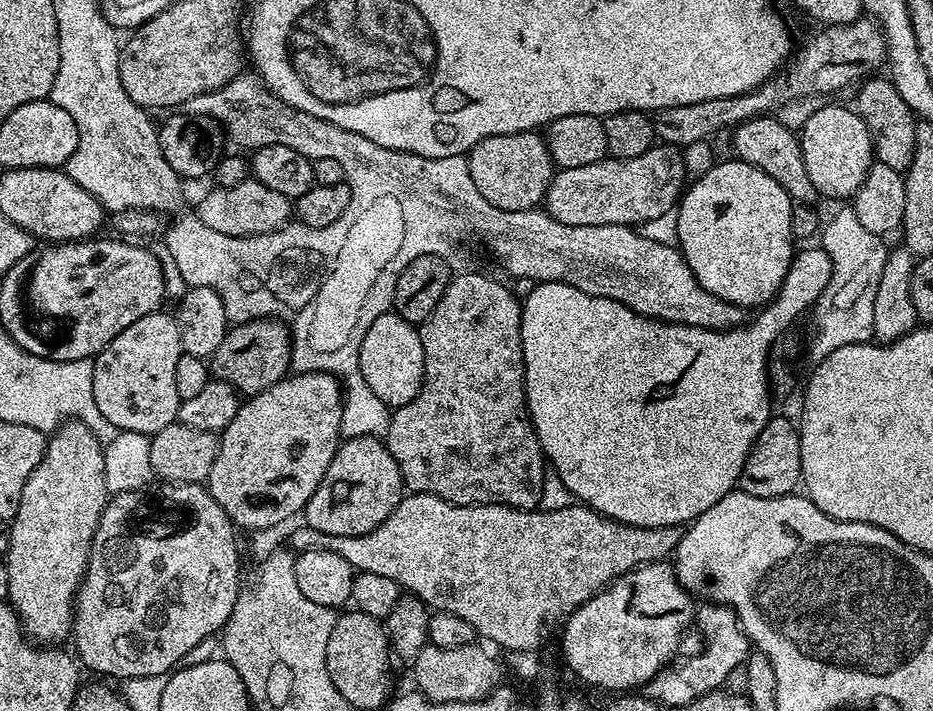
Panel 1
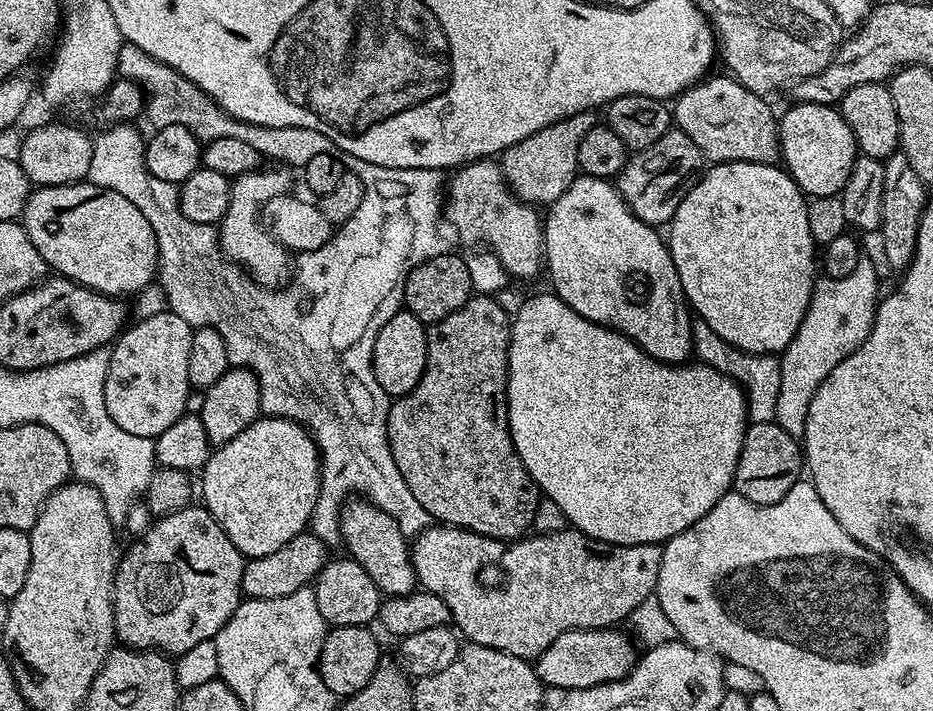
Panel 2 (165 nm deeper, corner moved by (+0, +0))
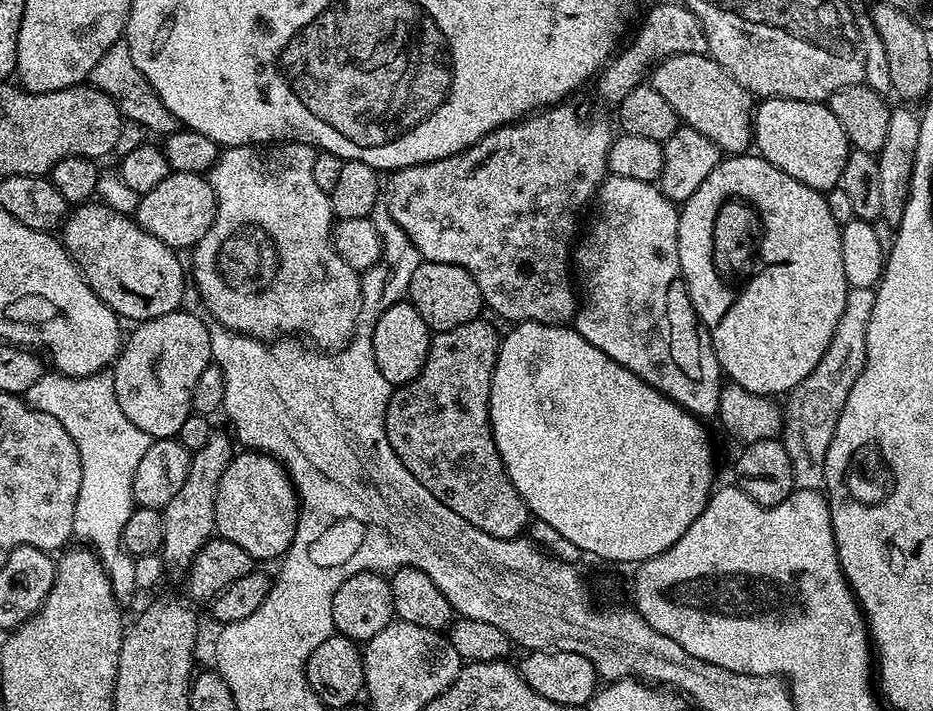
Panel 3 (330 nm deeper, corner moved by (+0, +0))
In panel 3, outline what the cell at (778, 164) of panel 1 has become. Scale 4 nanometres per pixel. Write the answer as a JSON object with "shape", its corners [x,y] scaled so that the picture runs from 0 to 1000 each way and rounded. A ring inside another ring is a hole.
{"shape":[[[727,76],[707,86],[697,103],[697,122],[705,127],[722,155],[726,170],[756,190],[776,217],[797,217],[807,201],[808,136],[787,115],[774,93],[756,76]]]}

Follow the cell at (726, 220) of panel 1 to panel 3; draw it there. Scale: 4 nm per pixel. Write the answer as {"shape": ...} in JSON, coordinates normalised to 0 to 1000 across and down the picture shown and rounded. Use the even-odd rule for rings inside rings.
{"shape":[[[785,217],[773,224],[772,229],[765,233],[765,239],[757,246],[757,253],[744,267],[744,273],[740,273],[737,281],[732,284],[728,301],[725,339],[729,383],[733,387],[733,398],[737,402],[737,416],[746,433],[746,442],[763,475],[765,498],[772,511],[773,525],[783,539],[791,540],[815,557],[839,558],[853,546],[855,537],[863,534],[868,520],[877,515],[877,509],[881,509],[881,498],[885,498],[890,487],[890,475],[894,475],[898,447],[902,447],[902,436],[907,436],[910,404],[907,397],[907,380],[902,380],[901,316],[896,315],[893,302],[890,301],[884,271],[876,270],[874,264],[847,250],[847,245],[834,239],[812,217]]]}

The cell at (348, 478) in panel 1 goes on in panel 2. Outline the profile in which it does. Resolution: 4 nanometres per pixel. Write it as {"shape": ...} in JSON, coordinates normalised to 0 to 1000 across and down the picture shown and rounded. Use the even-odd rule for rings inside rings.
{"shape":[[[382,700],[368,716],[364,752],[367,765],[373,769],[372,781],[393,802],[413,840],[437,838],[447,831],[448,817],[446,803],[442,799],[439,759],[426,727],[414,723],[414,717],[395,703]]]}

